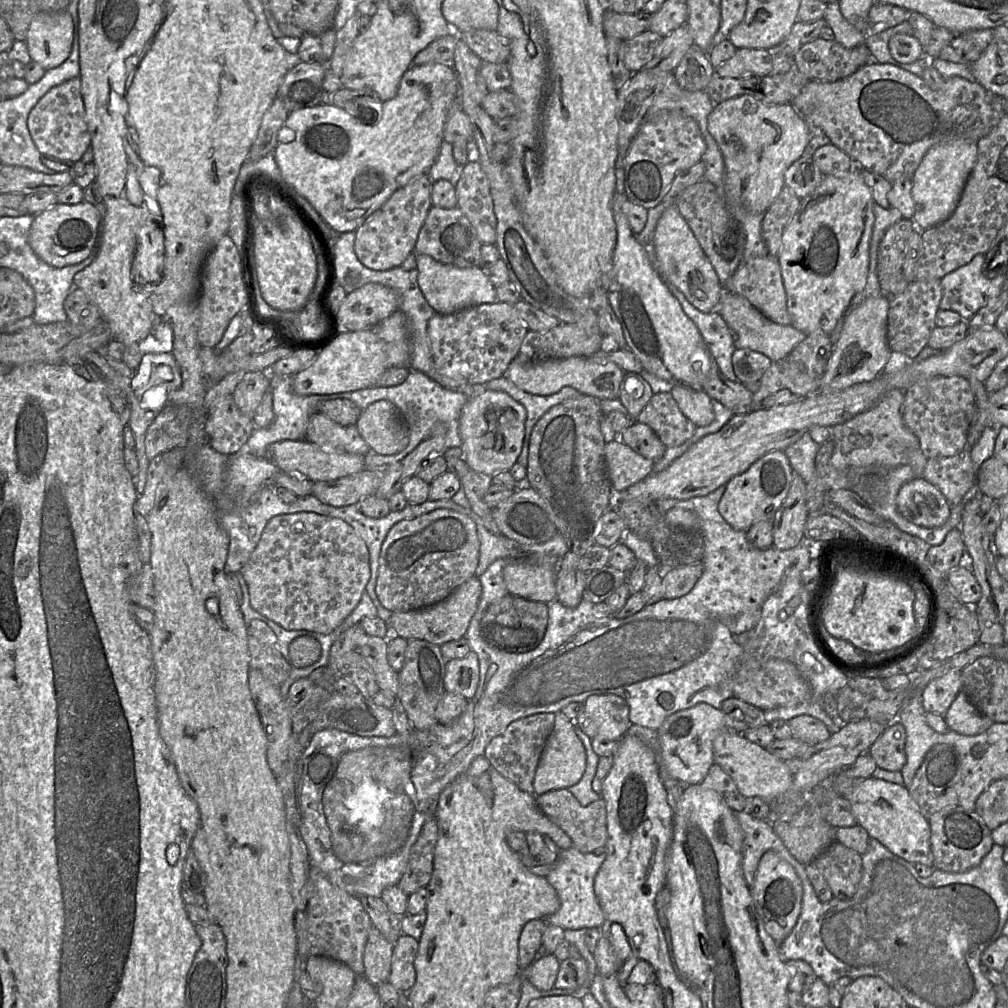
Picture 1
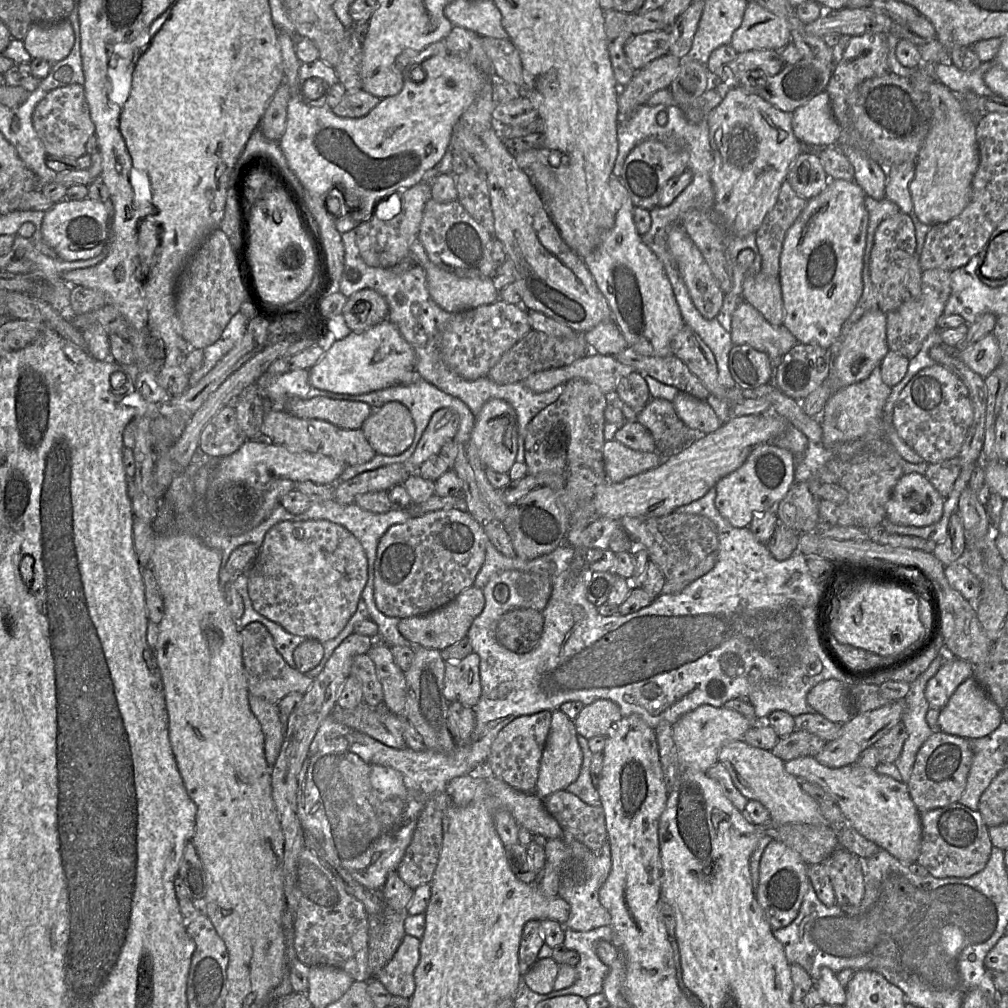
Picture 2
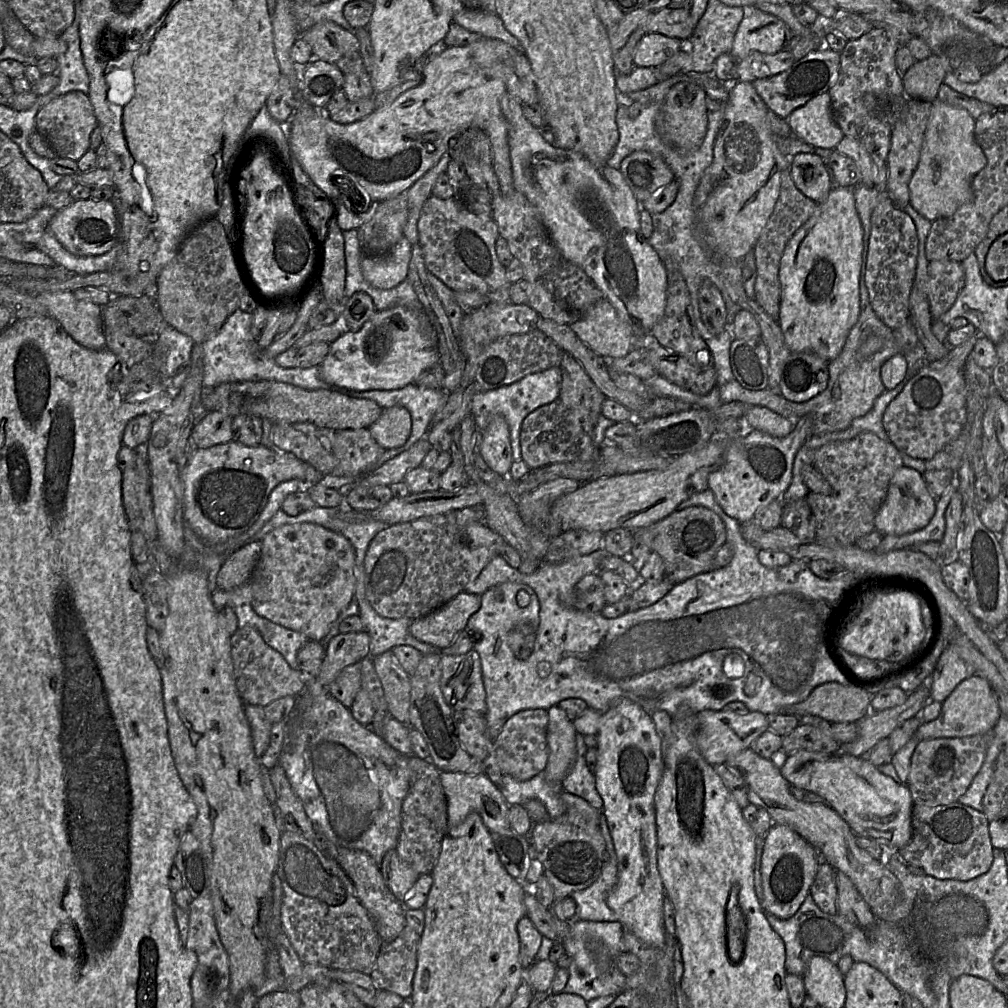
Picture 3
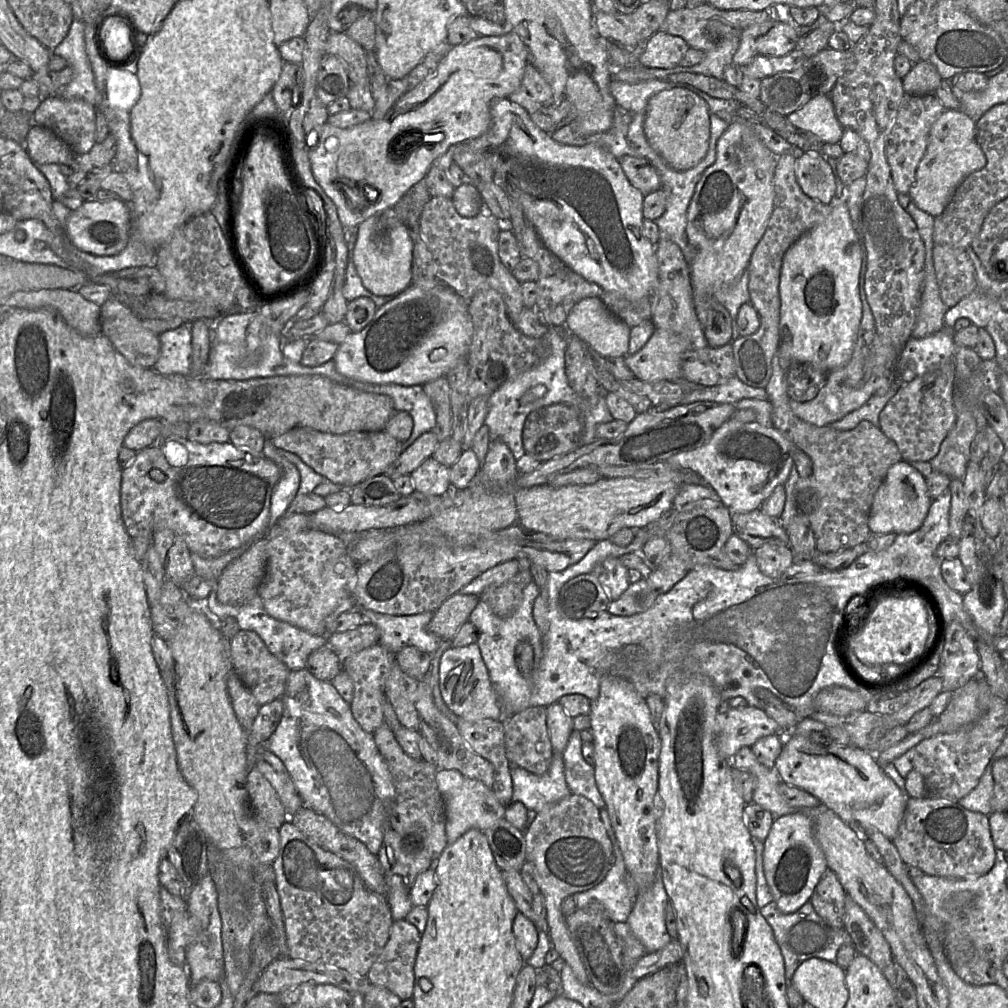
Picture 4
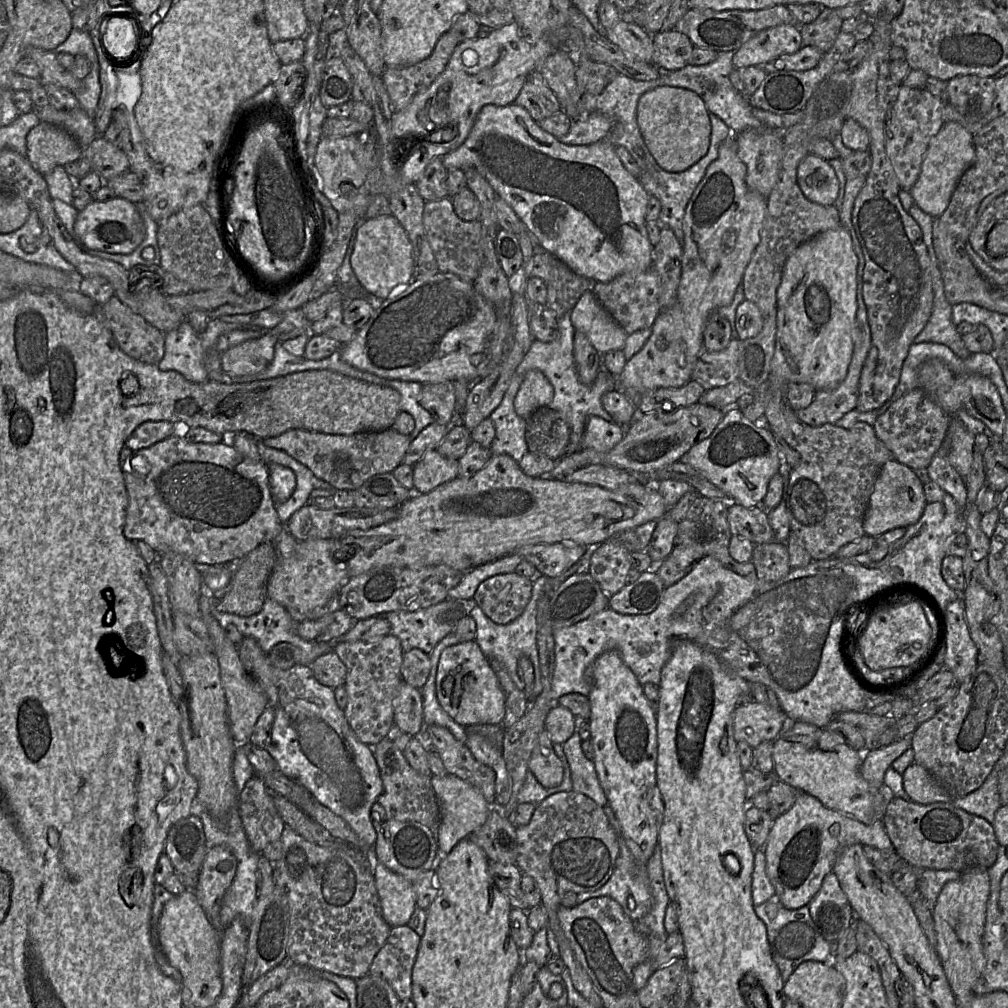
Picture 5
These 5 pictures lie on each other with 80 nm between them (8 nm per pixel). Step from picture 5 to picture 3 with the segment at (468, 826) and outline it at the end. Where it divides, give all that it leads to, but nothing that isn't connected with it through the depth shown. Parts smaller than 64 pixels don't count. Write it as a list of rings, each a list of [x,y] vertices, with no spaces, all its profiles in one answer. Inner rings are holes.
[[[442,771],[440,782],[447,799],[448,828],[461,824],[472,812],[481,816],[490,833],[510,828],[508,819],[510,805],[505,800],[501,789],[485,773],[468,775],[460,772]]]

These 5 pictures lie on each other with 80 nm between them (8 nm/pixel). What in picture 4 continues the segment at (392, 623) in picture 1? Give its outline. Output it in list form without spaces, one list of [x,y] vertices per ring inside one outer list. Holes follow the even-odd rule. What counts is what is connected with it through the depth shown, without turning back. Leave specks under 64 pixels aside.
[[[453,594],[434,612],[428,630],[443,640],[451,641],[458,629],[469,620],[479,601],[476,595]]]

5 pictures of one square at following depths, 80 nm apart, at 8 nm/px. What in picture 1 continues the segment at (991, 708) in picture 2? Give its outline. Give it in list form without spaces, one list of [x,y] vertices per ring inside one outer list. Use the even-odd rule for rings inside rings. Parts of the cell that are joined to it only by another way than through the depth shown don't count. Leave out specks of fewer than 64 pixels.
[[[964,690],[958,693],[944,720],[950,731],[966,736],[981,734],[993,724],[990,718],[982,714],[970,702]]]

